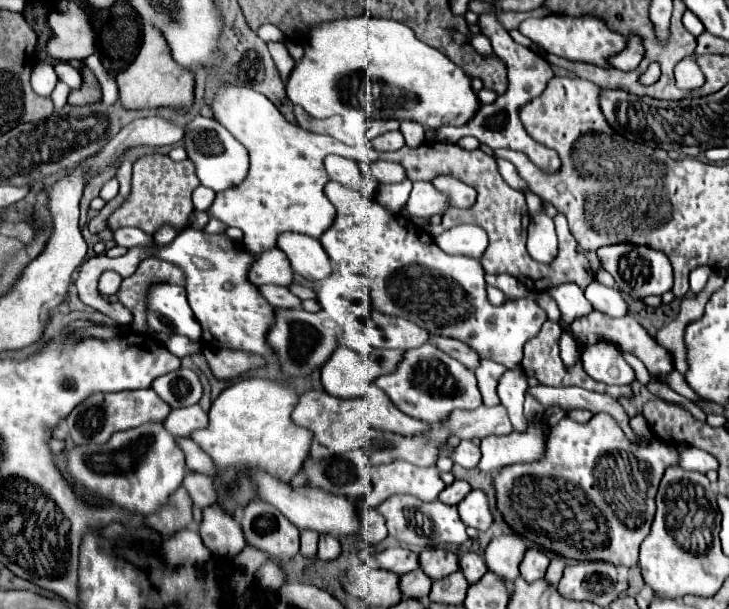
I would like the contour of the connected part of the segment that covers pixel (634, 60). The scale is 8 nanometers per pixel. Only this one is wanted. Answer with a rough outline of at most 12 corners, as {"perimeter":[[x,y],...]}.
{"perimeter":[[631,33],[625,51],[611,59],[621,71],[633,71],[645,55],[641,37]]}

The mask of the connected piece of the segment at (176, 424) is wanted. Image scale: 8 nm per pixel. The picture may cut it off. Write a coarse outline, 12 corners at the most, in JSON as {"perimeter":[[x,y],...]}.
{"perimeter":[[199,405],[173,409],[165,429],[173,437],[189,437],[207,425]]}

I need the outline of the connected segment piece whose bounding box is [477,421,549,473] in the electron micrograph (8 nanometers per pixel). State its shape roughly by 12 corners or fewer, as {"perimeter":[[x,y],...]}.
{"perimeter":[[547,423],[523,433],[481,441],[479,469],[537,461],[545,453]]}

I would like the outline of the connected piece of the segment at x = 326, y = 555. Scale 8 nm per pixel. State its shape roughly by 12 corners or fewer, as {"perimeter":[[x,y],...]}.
{"perimeter":[[319,535],[321,561],[333,561],[341,555],[335,535]]}

